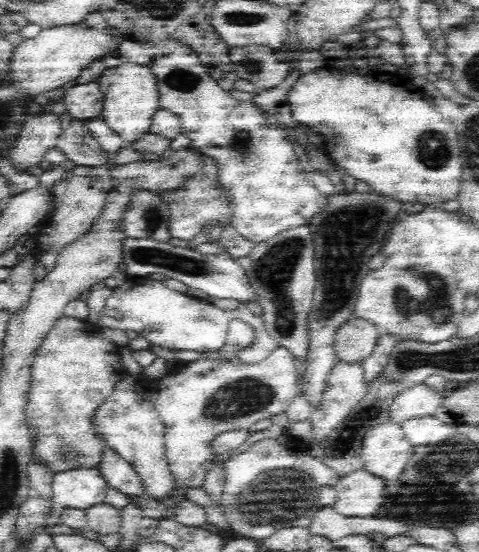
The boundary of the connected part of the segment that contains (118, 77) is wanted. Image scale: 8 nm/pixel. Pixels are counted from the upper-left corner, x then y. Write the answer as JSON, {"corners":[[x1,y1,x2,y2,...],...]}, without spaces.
{"corners":[[122,62,116,68,108,68,97,80,104,93,103,109,100,118,125,142,132,144,150,133,150,124,157,110,160,110,158,84,152,70,146,66]]}

